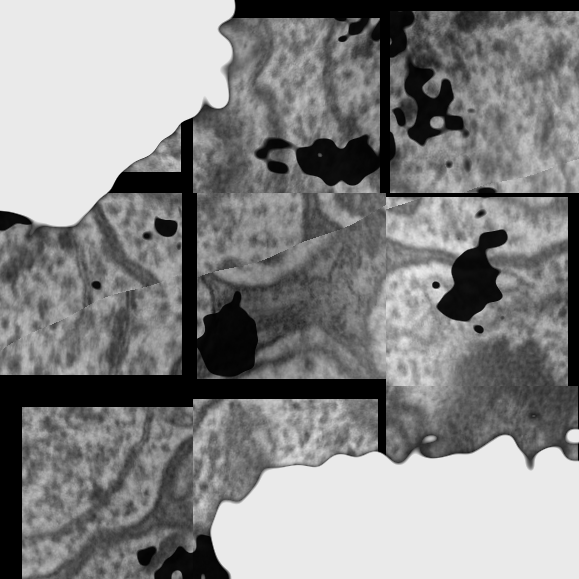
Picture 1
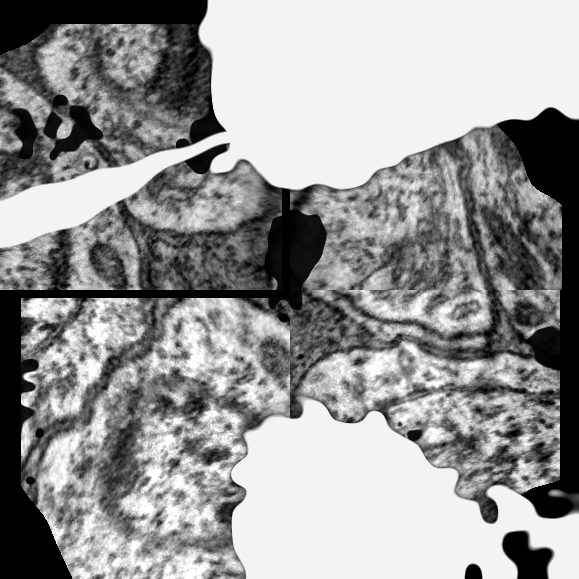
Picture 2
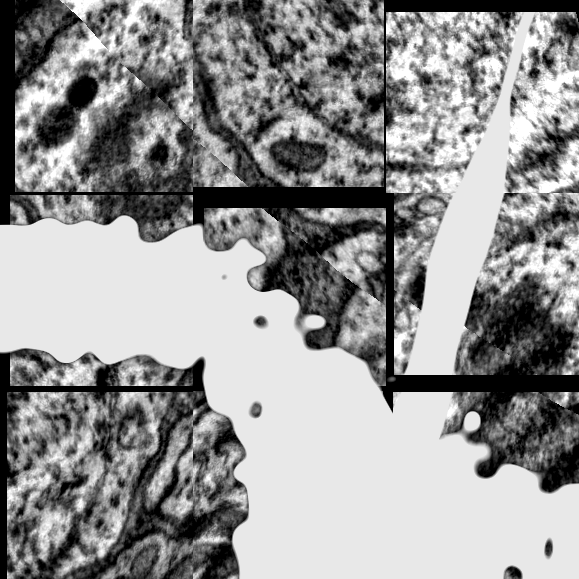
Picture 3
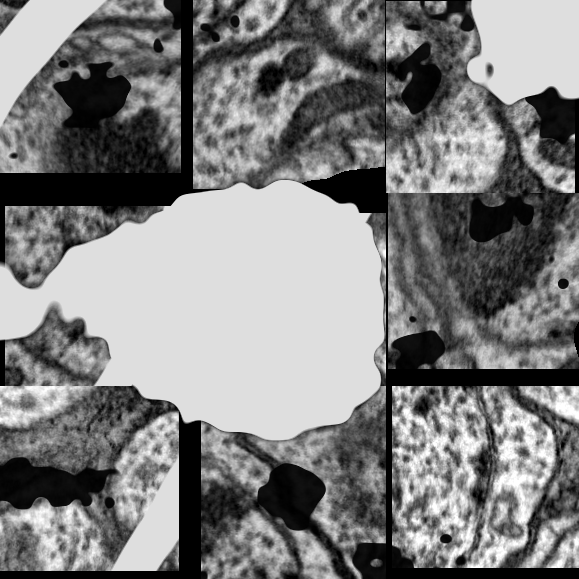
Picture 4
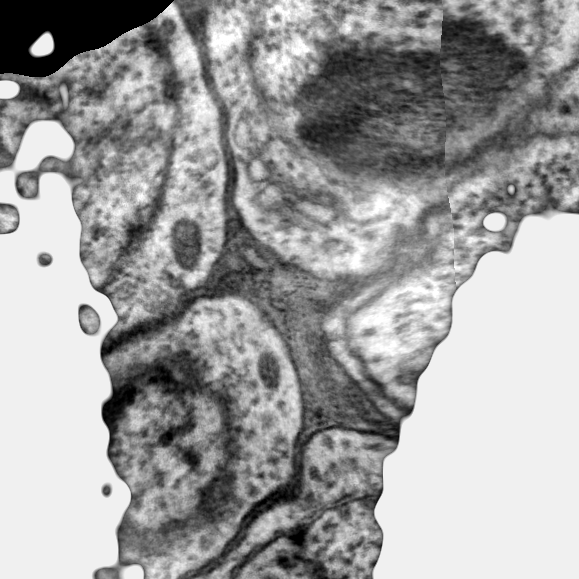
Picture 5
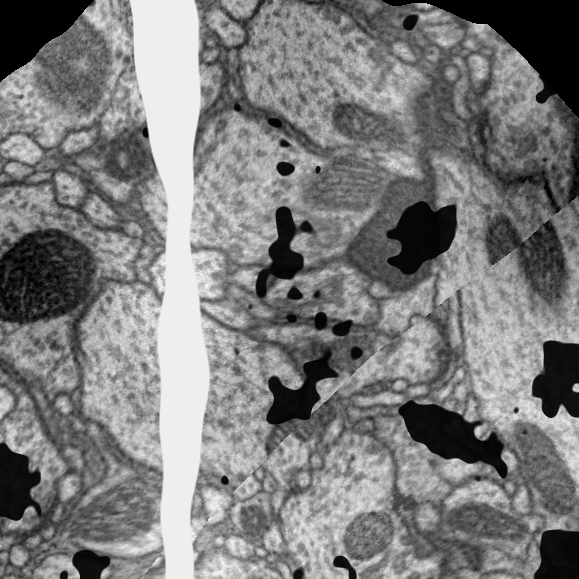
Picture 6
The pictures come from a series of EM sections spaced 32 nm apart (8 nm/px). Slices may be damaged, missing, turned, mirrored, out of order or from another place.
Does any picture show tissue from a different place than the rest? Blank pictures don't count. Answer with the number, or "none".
6

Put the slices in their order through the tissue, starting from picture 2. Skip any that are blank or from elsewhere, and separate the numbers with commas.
2, 5, 1, 4, 3

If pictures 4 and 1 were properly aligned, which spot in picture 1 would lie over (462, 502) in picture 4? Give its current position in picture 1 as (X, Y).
(92, 368)

